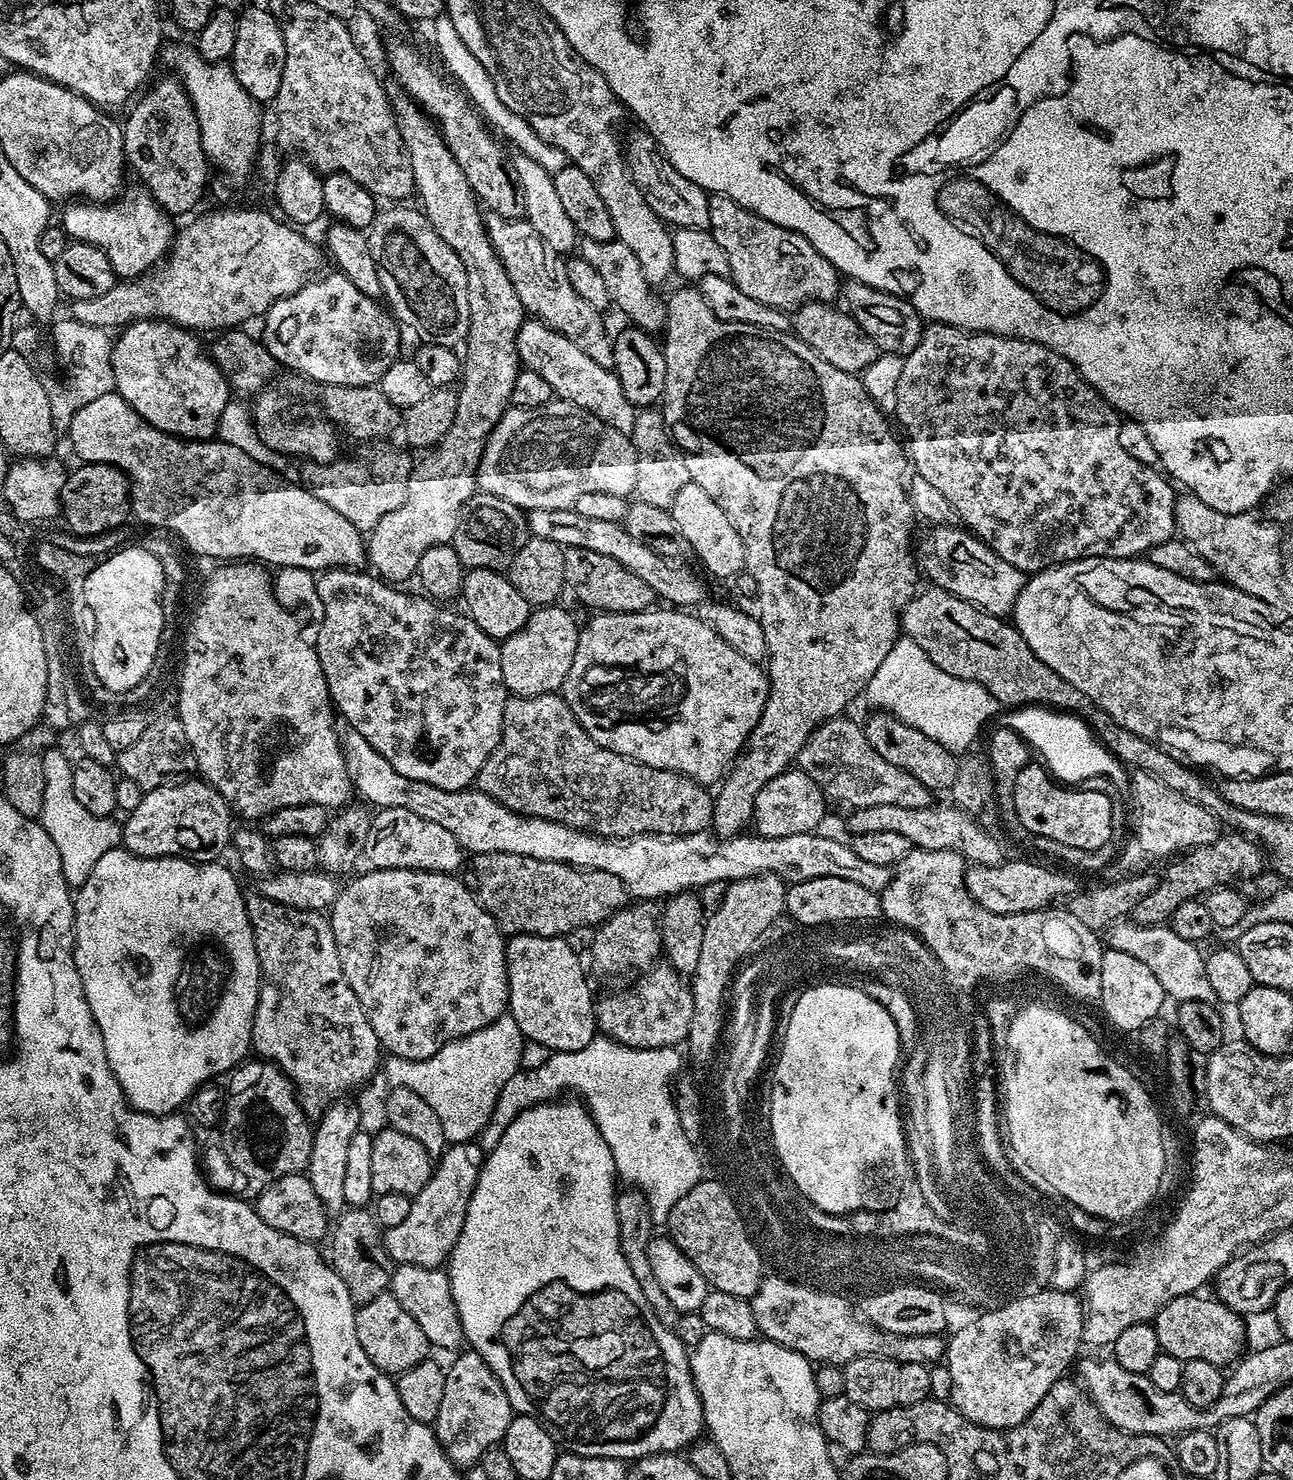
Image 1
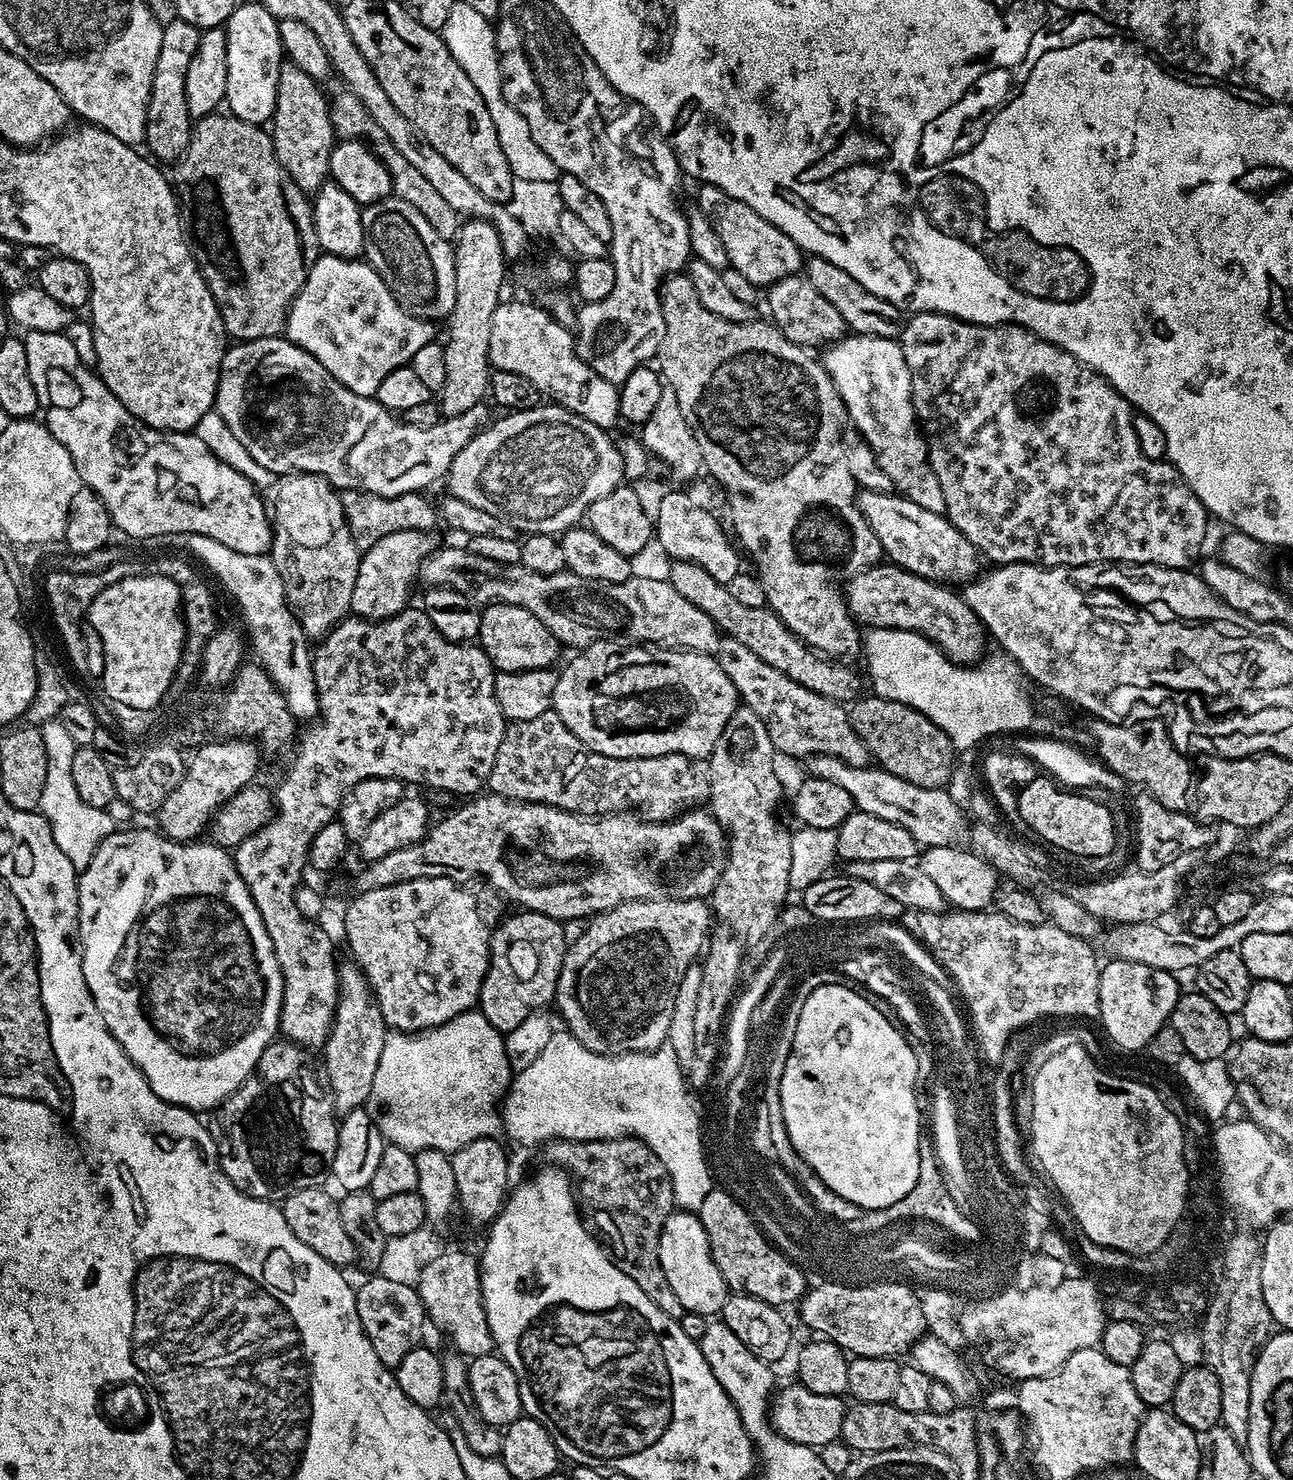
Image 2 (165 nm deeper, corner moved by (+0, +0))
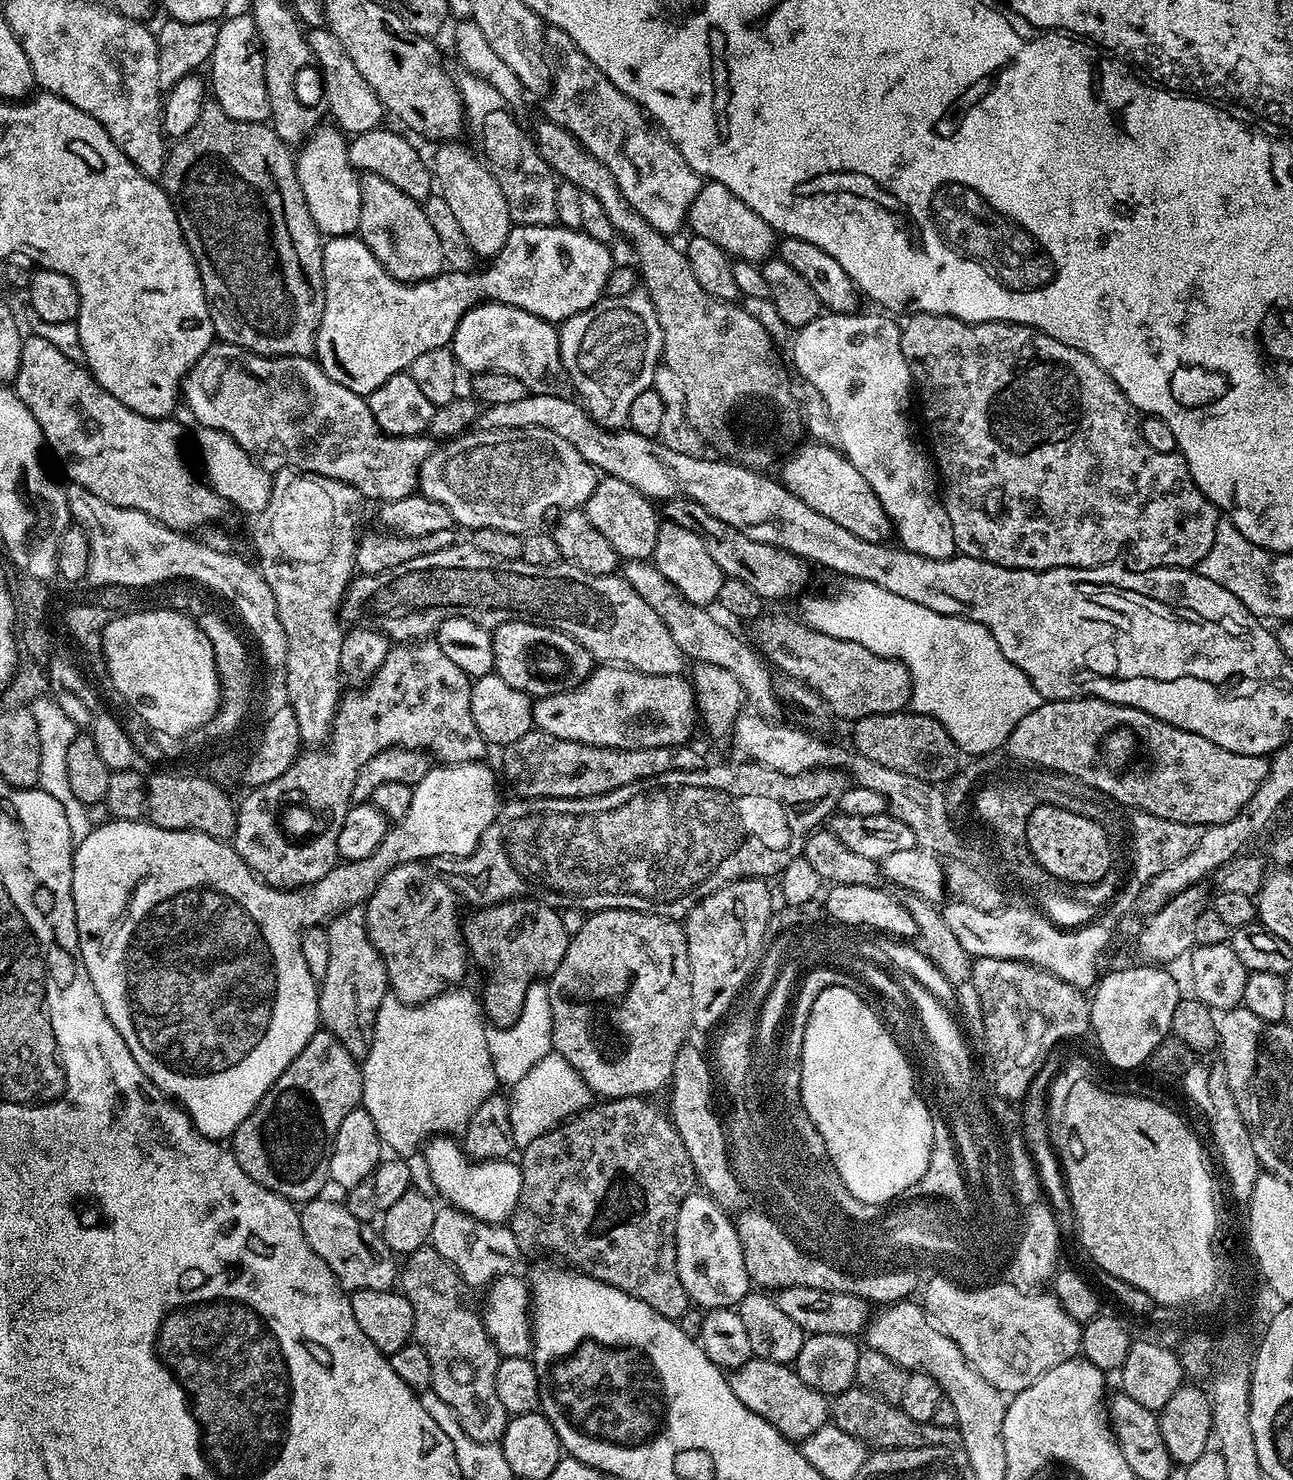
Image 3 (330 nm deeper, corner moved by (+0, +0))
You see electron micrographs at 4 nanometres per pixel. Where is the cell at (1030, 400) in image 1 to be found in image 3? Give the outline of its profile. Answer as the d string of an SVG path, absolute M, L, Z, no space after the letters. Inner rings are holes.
M918 312L909 317L900 329L902 354L912 375L915 395L920 395L920 412L924 415L928 440L932 443L930 456L935 467L936 464L940 467L938 476L942 481L944 509L946 514L950 514L950 522L954 526L954 542L959 555L985 560L1003 568L1021 568L1031 572L1045 572L1047 568L1097 568L1117 563L1123 552L1128 555L1127 567L1134 572L1145 572L1151 568L1195 569L1200 560L1206 558L1210 546L1214 546L1221 513L1204 497L1179 451L1155 452L1146 446L1146 438L1142 438L1140 429L1141 413L1113 382L1110 374L1094 362L1094 358L1082 354L1082 350L1074 350L1074 346L1066 346L1050 338L1037 328L1009 324L1007 320L972 324L969 320L929 312Z

